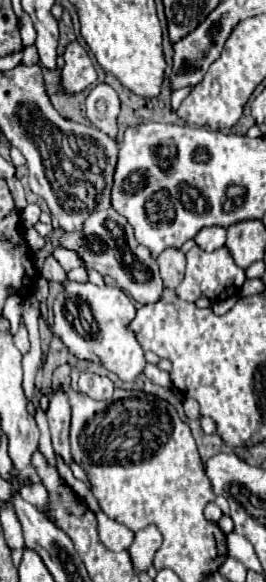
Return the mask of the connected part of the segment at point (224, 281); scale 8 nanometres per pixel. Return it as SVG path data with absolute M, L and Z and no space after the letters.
M194 246L188 254L186 254L186 276L182 280L182 284L176 288L176 294L182 300L190 300L196 302L198 298L208 298L212 302L216 300L226 300L230 296L240 294L240 288L246 280L246 270L236 266L230 250L226 246L214 250L214 252L206 252L200 246Z

